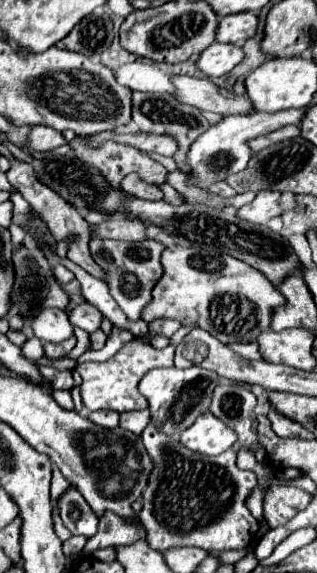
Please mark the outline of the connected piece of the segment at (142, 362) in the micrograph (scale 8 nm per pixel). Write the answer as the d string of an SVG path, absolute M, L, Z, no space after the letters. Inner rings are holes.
M134 337L130 343L124 343L122 349L110 357L104 363L78 363L76 371L82 377L82 401L88 411L98 411L98 409L112 409L112 411L136 411L136 409L146 409L148 401L144 395L138 391L140 379L154 367L172 367L174 365L174 347L168 345L166 349L154 349L148 345L144 339Z

